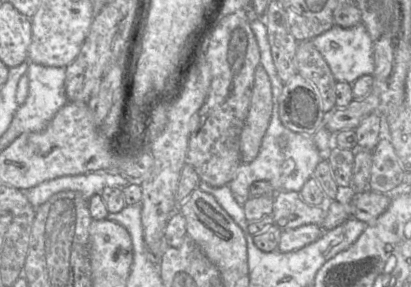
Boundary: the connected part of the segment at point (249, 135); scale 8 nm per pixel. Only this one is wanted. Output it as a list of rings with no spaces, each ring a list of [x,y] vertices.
[[[259,64],[255,69],[250,106],[240,135],[241,163],[250,163],[257,156],[270,123],[272,108],[271,82]]]

